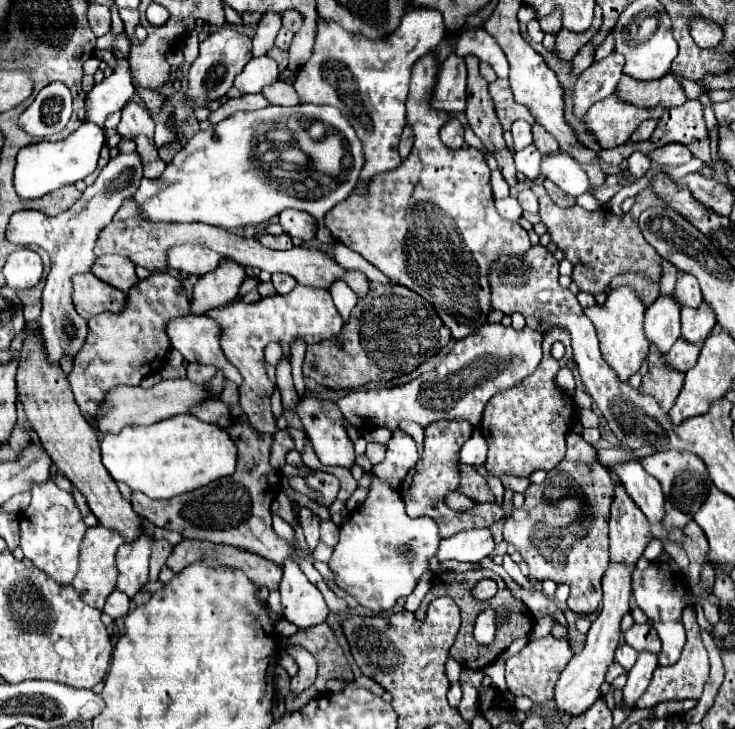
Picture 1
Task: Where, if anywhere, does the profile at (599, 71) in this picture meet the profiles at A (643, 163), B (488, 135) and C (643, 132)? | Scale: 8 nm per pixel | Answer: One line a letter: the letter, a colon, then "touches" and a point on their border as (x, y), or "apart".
A: apart
B: apart
C: apart

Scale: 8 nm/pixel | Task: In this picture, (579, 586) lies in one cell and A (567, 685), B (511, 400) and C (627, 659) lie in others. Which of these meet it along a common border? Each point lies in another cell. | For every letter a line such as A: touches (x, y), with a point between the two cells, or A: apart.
A: touches (602, 588)
B: touches (565, 451)
C: apart

